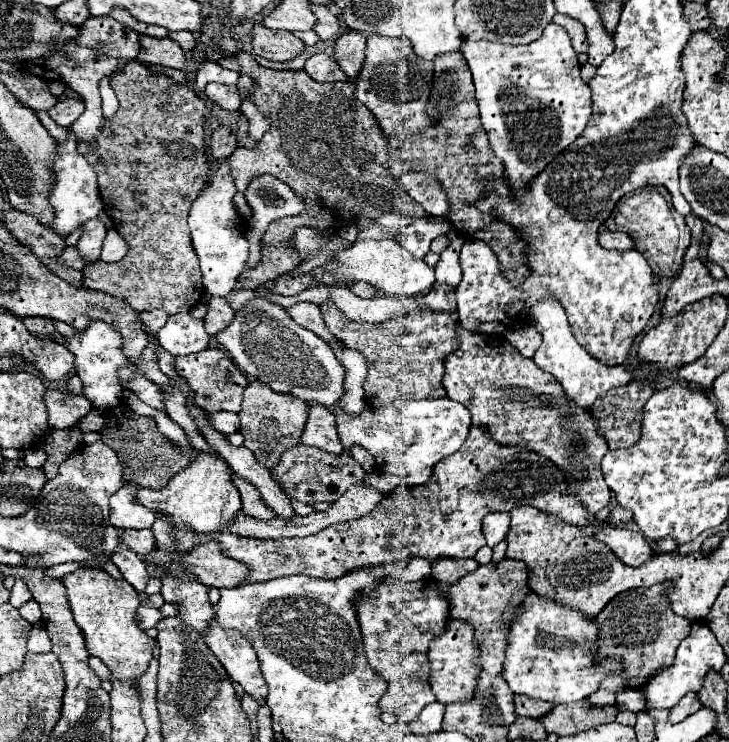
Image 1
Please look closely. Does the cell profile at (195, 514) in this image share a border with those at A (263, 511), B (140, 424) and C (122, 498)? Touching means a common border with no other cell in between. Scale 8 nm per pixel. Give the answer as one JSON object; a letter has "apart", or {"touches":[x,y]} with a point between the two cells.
{"A":{"touches":[237,490]},"B":{"touches":[169,479]},"C":{"touches":[143,503]}}

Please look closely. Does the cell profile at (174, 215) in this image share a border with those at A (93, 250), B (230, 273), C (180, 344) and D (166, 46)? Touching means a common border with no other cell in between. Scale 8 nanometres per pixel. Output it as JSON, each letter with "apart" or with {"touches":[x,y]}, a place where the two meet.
{"A":{"touches":[92,262]},"B":{"touches":[191,237]},"C":{"touches":[179,313]},"D":{"touches":[141,61]}}

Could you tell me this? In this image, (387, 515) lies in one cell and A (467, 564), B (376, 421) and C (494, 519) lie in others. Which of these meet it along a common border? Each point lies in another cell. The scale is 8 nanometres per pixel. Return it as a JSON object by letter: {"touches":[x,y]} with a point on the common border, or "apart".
{"A":{"touches":[452,557]},"B":{"touches":[438,461]},"C":{"touches":[484,518]}}

